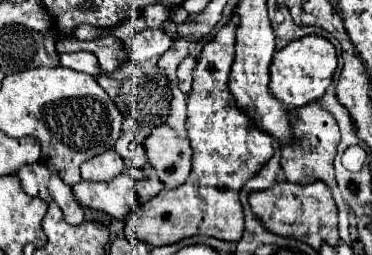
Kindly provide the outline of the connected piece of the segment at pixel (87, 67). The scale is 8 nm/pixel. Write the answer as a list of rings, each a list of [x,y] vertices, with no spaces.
[[[88,51],[62,53],[62,55],[60,55],[60,65],[62,65],[62,67],[68,67],[68,69],[74,69],[74,71],[88,73],[88,75],[92,75],[92,77],[98,77],[98,75],[102,73],[96,55],[94,55],[94,53],[88,53]]]

